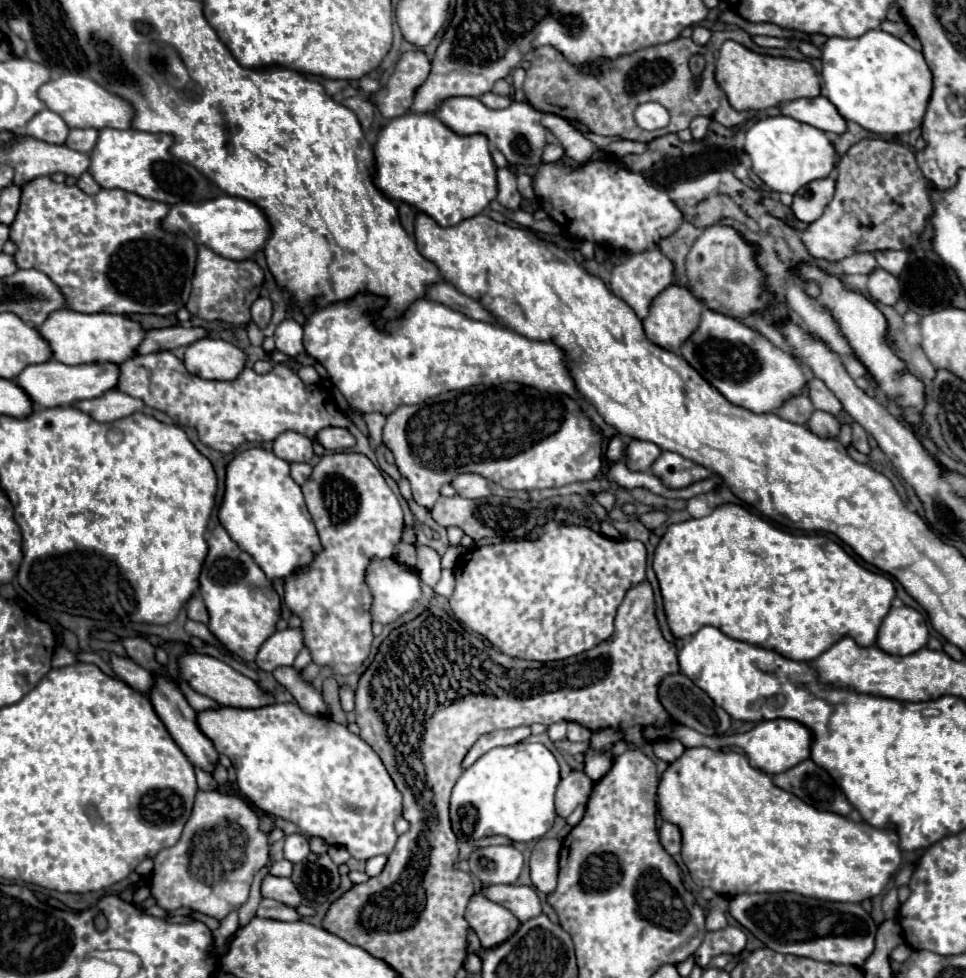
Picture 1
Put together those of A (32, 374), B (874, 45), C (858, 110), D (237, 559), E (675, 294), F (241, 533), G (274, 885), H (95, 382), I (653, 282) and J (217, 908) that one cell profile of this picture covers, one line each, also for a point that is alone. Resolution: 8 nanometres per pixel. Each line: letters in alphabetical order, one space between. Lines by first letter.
A H
B C
D
E
F
G
I
J

